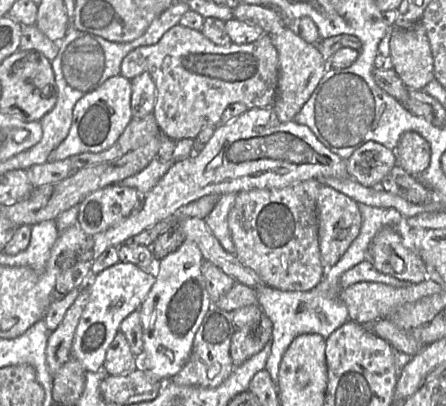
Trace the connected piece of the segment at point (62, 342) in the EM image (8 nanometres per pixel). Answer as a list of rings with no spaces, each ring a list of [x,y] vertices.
[[[88,286],[80,288],[79,295],[67,310],[59,326],[51,332],[46,349],[47,365],[52,376],[71,357],[74,334],[89,300]]]

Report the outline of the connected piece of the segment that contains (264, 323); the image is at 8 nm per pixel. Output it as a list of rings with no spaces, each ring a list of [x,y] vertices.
[[[263,313],[254,324],[236,329],[230,344],[230,356],[234,367],[258,354],[272,340],[273,324]]]

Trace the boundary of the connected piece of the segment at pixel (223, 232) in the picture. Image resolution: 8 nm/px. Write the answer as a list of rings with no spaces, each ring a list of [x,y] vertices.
[[[235,193],[220,196],[216,206],[205,218],[205,223],[209,230],[222,247],[231,254],[235,254],[235,245],[229,230],[228,215],[235,203],[236,196],[237,194]]]

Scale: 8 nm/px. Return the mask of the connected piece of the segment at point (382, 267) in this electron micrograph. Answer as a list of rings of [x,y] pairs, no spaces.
[[[383,227],[373,238],[368,259],[377,271],[409,284],[427,279],[427,269],[419,254],[403,243],[401,228]]]

